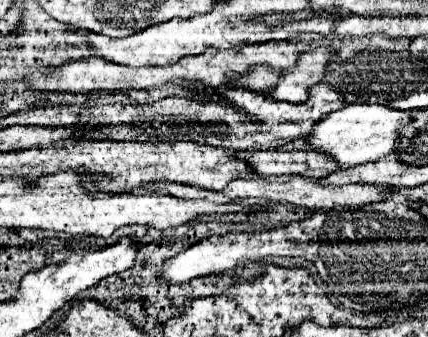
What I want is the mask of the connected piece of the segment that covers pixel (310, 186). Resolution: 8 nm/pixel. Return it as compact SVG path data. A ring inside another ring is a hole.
M255 176L255 178L245 178L245 180L233 180L225 188L225 192L209 192L203 188L193 188L193 186L181 186L181 184L151 184L143 188L145 192L165 192L177 198L185 200L195 200L195 198L205 198L215 204L227 204L233 200L247 200L247 198L257 198L257 200L267 200L267 202L281 202L281 204L295 204L301 208L321 208L321 210L331 210L337 206L365 206L373 202L383 202L391 198L393 188L389 186L375 186L375 184L347 184L347 186L329 186L321 184L317 178L305 178L305 176Z

